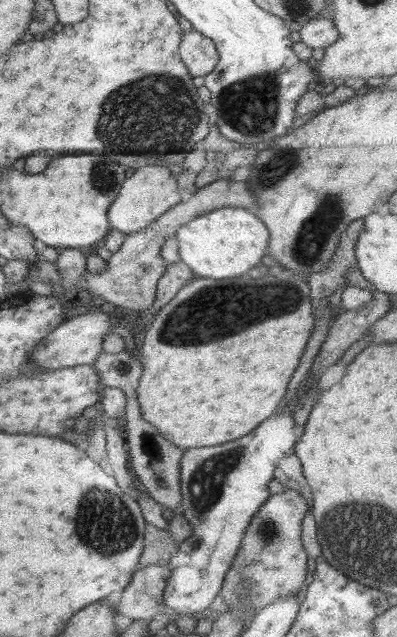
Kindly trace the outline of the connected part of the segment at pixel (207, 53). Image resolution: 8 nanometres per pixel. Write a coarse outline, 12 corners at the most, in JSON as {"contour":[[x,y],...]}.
{"contour":[[184,32],[178,50],[193,77],[219,61],[212,39]]}

